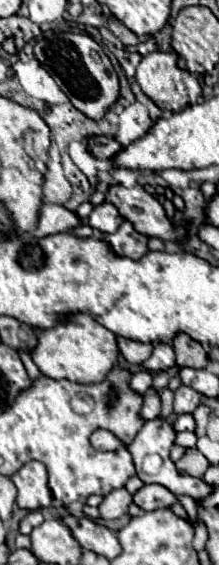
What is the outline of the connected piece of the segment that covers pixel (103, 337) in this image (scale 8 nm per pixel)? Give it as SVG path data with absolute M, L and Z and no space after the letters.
M78 313L68 317L68 321L62 325L46 329L38 335L38 345L32 351L32 361L50 379L68 379L74 383L92 385L106 379L106 373L118 361L118 353L116 335L94 321L88 313Z

